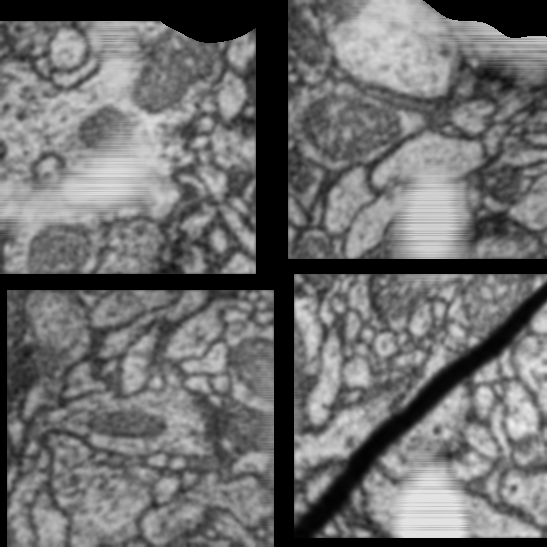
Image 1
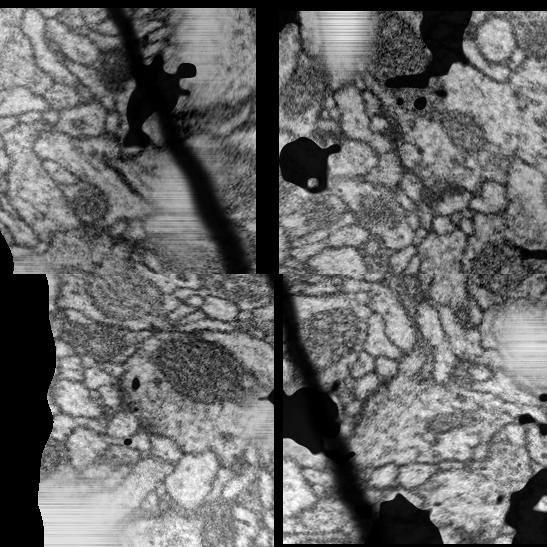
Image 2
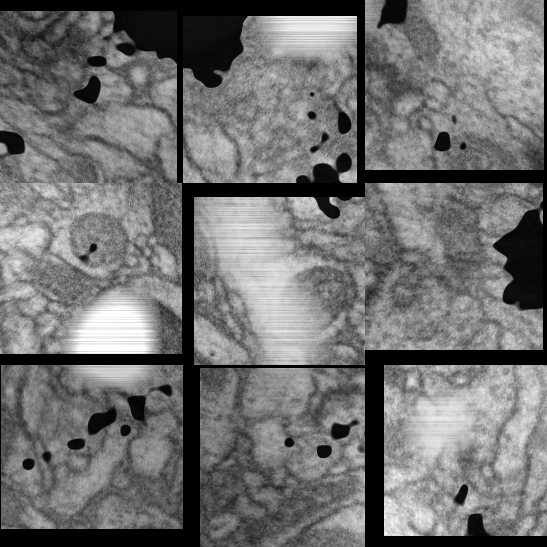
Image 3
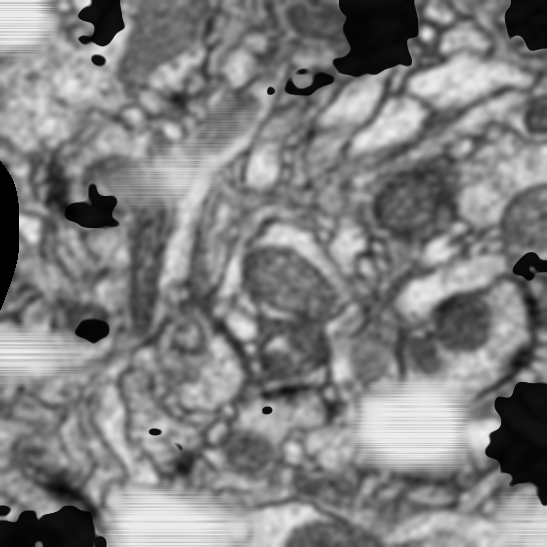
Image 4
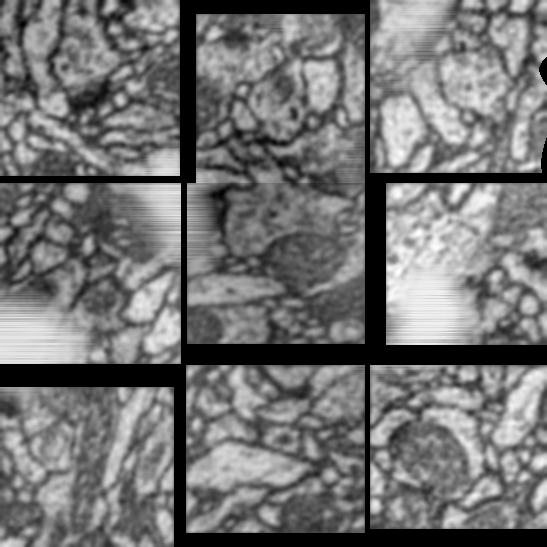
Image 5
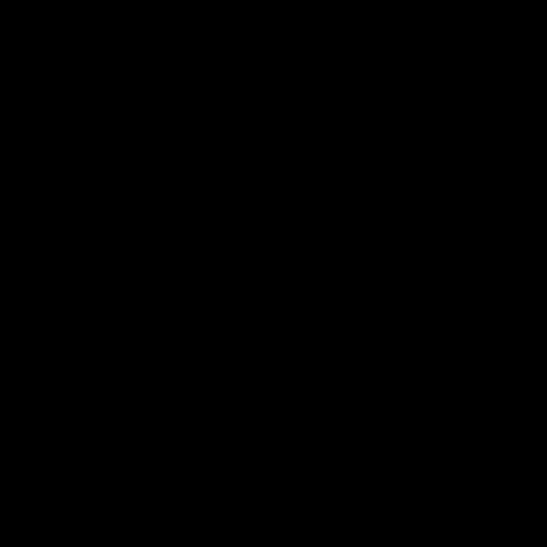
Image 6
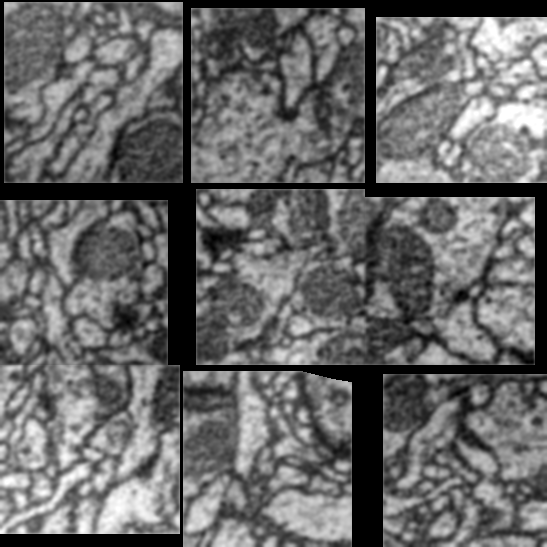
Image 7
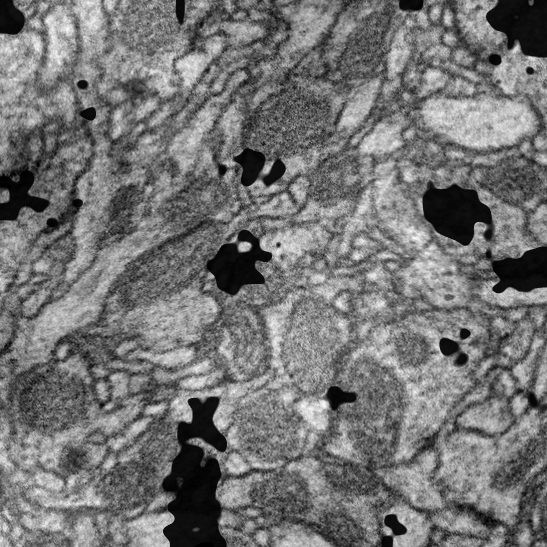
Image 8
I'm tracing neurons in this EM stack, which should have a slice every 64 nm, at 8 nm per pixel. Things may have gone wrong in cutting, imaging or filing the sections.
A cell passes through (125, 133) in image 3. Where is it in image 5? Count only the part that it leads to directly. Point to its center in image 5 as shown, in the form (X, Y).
(223, 467)

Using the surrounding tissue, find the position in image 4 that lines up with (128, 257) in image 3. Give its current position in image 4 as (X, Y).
(498, 242)

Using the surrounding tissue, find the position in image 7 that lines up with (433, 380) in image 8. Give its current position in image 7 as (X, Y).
(459, 243)

